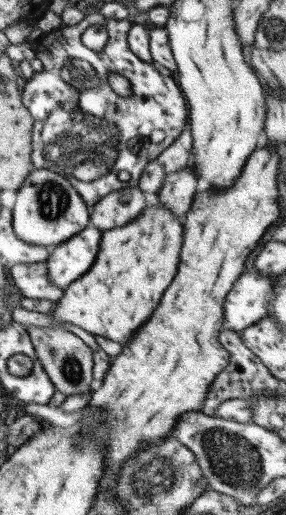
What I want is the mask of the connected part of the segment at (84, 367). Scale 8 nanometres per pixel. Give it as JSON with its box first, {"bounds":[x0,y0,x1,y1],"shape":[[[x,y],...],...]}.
{"bounds":[26,327,92,397],"shape":[[[26,327],[26,332],[55,391],[61,391],[65,397],[89,393],[92,381],[92,353],[91,348],[81,338],[63,328]]]}

